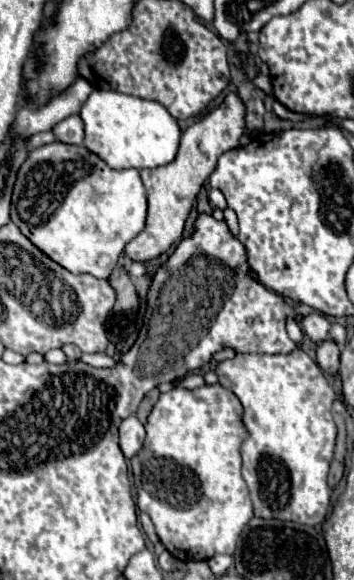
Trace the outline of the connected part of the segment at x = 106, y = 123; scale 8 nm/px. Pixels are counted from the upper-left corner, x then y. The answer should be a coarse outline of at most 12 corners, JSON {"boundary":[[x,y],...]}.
{"boundary":[[94,89],[84,147],[112,169],[174,161],[176,119],[156,101]]}

